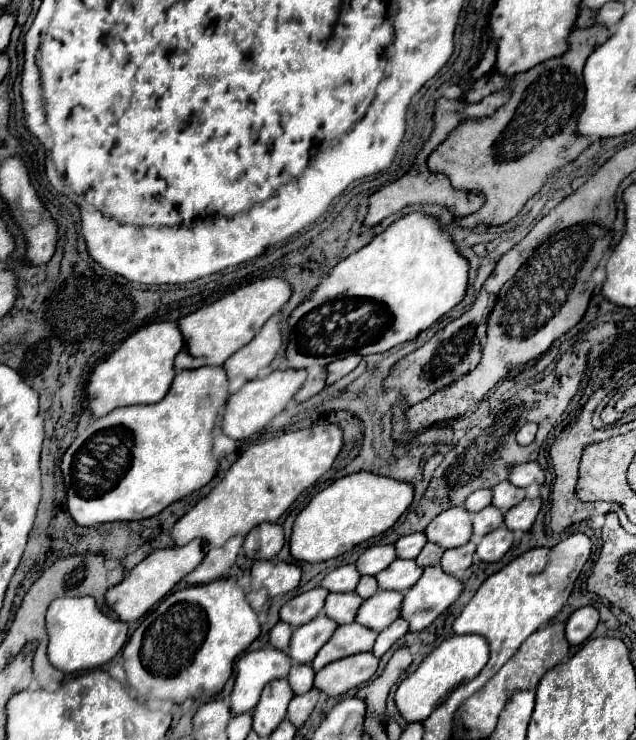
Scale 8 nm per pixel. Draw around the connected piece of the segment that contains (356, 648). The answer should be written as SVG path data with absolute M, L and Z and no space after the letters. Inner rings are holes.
M359 623L341 625L331 635L331 639L319 649L319 653L313 659L311 667L315 671L319 671L327 663L333 663L333 661L337 661L341 657L349 657L349 655L355 655L355 653L371 651L371 647L375 643L375 637L377 637L377 633L373 629L365 629Z

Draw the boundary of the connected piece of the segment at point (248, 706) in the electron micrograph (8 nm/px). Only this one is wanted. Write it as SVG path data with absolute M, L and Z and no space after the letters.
M267 647L243 655L237 661L235 687L233 693L229 695L231 713L241 715L253 711L265 683L287 677L291 665L293 663L289 655L285 651L277 651L275 647Z

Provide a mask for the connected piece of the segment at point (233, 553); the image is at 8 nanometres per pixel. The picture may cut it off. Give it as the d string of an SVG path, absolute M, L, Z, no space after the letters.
M235 535L233 539L229 539L229 543L225 543L225 547L209 549L203 563L185 577L185 583L187 585L203 585L203 583L209 583L209 581L215 581L215 579L227 575L229 567L237 559L237 553L241 551L243 539L245 539L243 535Z

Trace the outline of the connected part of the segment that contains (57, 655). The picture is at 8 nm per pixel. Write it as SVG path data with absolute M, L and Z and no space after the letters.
M59 597L49 605L49 611L47 611L49 661L65 673L97 669L119 653L119 649L127 641L127 631L129 631L129 625L107 617L97 607L93 597Z

